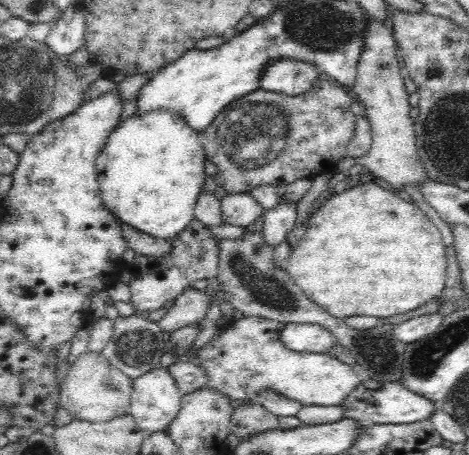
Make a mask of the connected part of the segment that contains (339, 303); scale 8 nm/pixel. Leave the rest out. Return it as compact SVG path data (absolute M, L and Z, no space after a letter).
M382 183L332 193L305 221L307 231L288 257L286 273L313 303L342 320L361 313L382 319L439 297L446 284L446 245L431 219L403 197Z

